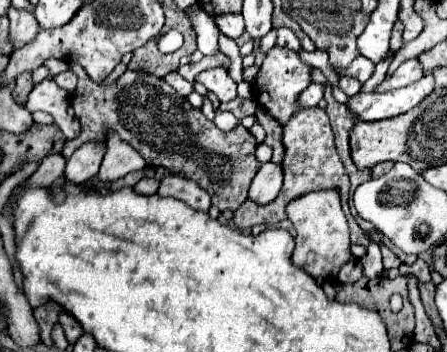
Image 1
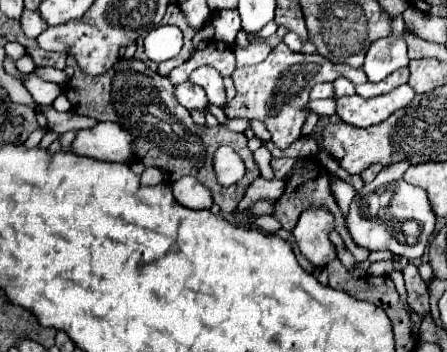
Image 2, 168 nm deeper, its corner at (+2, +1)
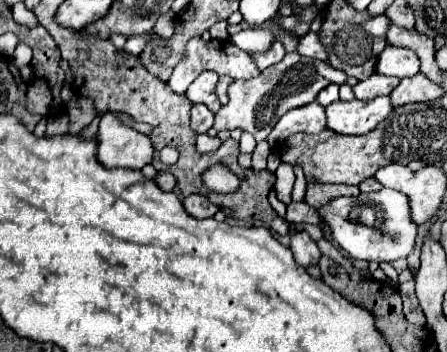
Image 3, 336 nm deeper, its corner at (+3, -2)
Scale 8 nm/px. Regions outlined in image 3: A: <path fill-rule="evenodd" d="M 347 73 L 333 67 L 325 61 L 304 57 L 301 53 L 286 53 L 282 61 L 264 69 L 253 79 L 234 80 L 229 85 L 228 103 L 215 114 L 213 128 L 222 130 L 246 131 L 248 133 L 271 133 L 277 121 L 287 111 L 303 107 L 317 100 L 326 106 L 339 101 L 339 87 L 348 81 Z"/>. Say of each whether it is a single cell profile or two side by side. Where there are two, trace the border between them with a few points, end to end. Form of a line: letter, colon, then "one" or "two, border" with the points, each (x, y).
A: two, border (340, 86), (336, 82), (328, 84), (316, 95), (317, 99)

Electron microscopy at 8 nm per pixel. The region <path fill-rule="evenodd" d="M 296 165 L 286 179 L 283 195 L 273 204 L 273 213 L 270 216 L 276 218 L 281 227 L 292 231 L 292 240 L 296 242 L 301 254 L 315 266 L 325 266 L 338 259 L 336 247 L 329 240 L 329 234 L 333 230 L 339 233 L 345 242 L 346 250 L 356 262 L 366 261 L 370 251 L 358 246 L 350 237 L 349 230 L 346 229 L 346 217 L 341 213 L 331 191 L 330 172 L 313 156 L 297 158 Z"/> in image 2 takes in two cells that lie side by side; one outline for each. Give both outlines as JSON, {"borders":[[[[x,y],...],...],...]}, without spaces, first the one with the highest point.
{"borders":[[[[313,156],[297,158],[296,165],[289,178],[286,179],[283,195],[273,204],[273,213],[270,216],[276,218],[281,224],[281,227],[292,231],[300,218],[301,212],[311,209],[312,207],[325,207],[329,209],[330,213],[333,213],[333,217],[335,217],[335,230],[345,242],[346,250],[355,258],[354,260],[356,260],[356,262],[366,261],[370,251],[362,246],[358,246],[358,244],[353,241],[353,238],[350,237],[349,230],[346,229],[346,217],[341,213],[337,202],[335,202],[335,196],[331,191],[330,172],[322,166],[322,163],[317,160],[317,157],[313,158]]],[[[312,207],[301,212],[292,230],[292,240],[301,254],[315,266],[325,266],[338,259],[335,245],[329,234],[335,230],[335,217],[325,207]]]]}

